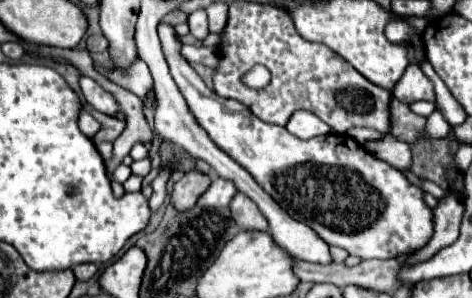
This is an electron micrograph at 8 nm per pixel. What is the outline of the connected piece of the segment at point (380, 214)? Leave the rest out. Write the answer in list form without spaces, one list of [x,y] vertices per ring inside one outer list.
[[[161,23],[159,27],[157,27],[157,31],[159,31],[159,39],[161,39],[161,45],[163,45],[163,53],[165,53],[165,59],[167,59],[167,63],[169,63],[169,69],[171,69],[171,75],[173,75],[173,79],[175,79],[175,83],[177,83],[177,87],[179,87],[179,91],[183,93],[183,97],[185,97],[185,101],[187,101],[187,105],[189,105],[189,109],[191,109],[191,113],[195,115],[195,119],[199,121],[199,125],[209,133],[209,137],[211,137],[211,141],[219,147],[219,149],[223,149],[225,153],[229,153],[229,157],[233,157],[243,169],[247,169],[251,175],[253,175],[253,179],[293,217],[293,219],[297,219],[297,221],[301,221],[301,223],[307,223],[325,243],[329,243],[329,245],[337,245],[337,247],[343,247],[343,249],[347,249],[349,251],[349,255],[357,255],[357,257],[361,257],[361,259],[395,259],[397,255],[401,255],[401,253],[413,253],[413,251],[417,251],[417,249],[421,249],[421,247],[425,247],[427,243],[429,243],[429,239],[431,239],[431,235],[433,235],[433,211],[425,205],[425,201],[423,201],[423,191],[421,189],[417,189],[415,185],[411,185],[405,177],[403,177],[403,173],[401,171],[397,171],[395,167],[391,167],[389,163],[385,163],[385,161],[381,161],[381,159],[377,159],[375,155],[371,155],[369,151],[365,151],[355,139],[351,139],[349,135],[337,135],[337,133],[329,133],[329,135],[323,135],[323,137],[313,137],[313,139],[307,139],[307,141],[303,141],[303,139],[299,139],[299,137],[293,137],[285,127],[279,127],[279,125],[271,125],[271,123],[265,123],[265,121],[261,121],[259,117],[255,117],[243,103],[239,103],[239,101],[235,101],[235,99],[225,99],[225,97],[219,97],[217,93],[213,93],[211,89],[207,89],[205,87],[205,83],[201,81],[201,77],[195,73],[195,69],[181,57],[181,53],[179,53],[179,49],[181,49],[181,41],[179,41],[179,37],[177,37],[177,33],[175,33],[175,29],[171,27],[171,25],[167,25],[167,23]]]

